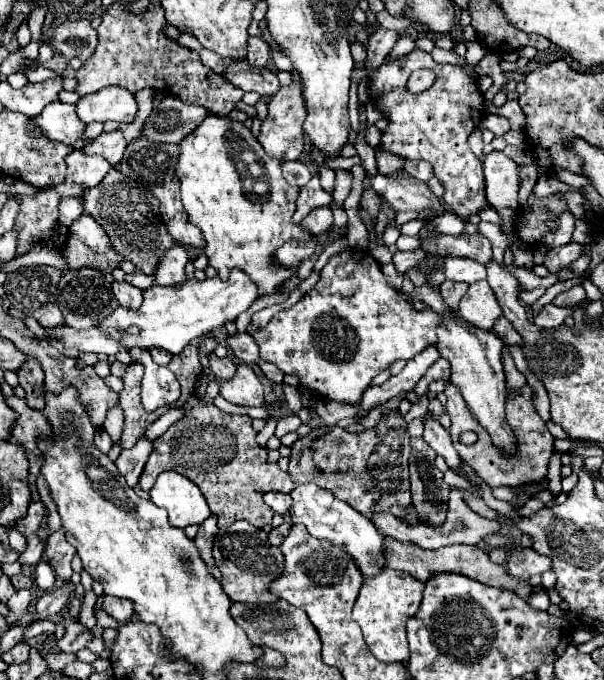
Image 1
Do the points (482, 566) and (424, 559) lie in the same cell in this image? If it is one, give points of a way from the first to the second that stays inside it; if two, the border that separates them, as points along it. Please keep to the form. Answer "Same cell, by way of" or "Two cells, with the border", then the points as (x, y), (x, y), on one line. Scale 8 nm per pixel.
Same cell, by way of (453, 564)

